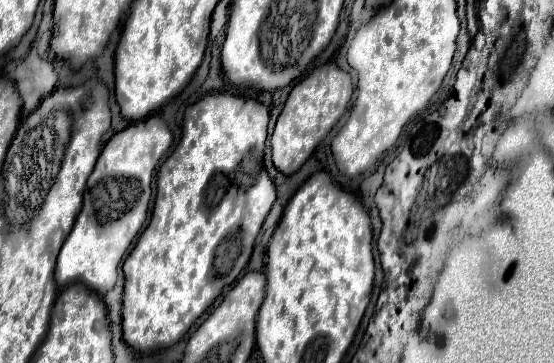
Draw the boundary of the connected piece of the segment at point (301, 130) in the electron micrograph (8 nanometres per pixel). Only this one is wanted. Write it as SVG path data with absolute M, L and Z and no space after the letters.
M334 62L316 66L306 78L302 78L290 92L274 134L272 134L272 160L274 166L284 174L294 174L300 170L300 166L312 156L316 146L328 136L328 132L334 128L334 124L342 118L342 114L348 108L348 102L352 98L352 80L350 74L340 70Z

